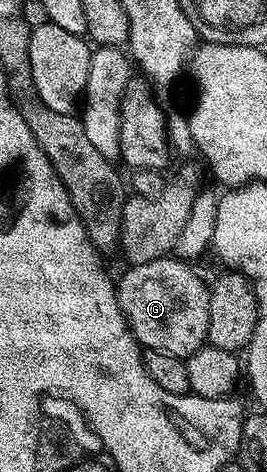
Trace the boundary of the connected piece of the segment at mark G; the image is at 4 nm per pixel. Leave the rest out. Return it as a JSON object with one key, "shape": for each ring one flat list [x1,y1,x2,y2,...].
{"shape":[[170,254,146,264,126,267,116,281,117,301,142,349,188,358,206,347,209,325,209,288,186,261]]}

